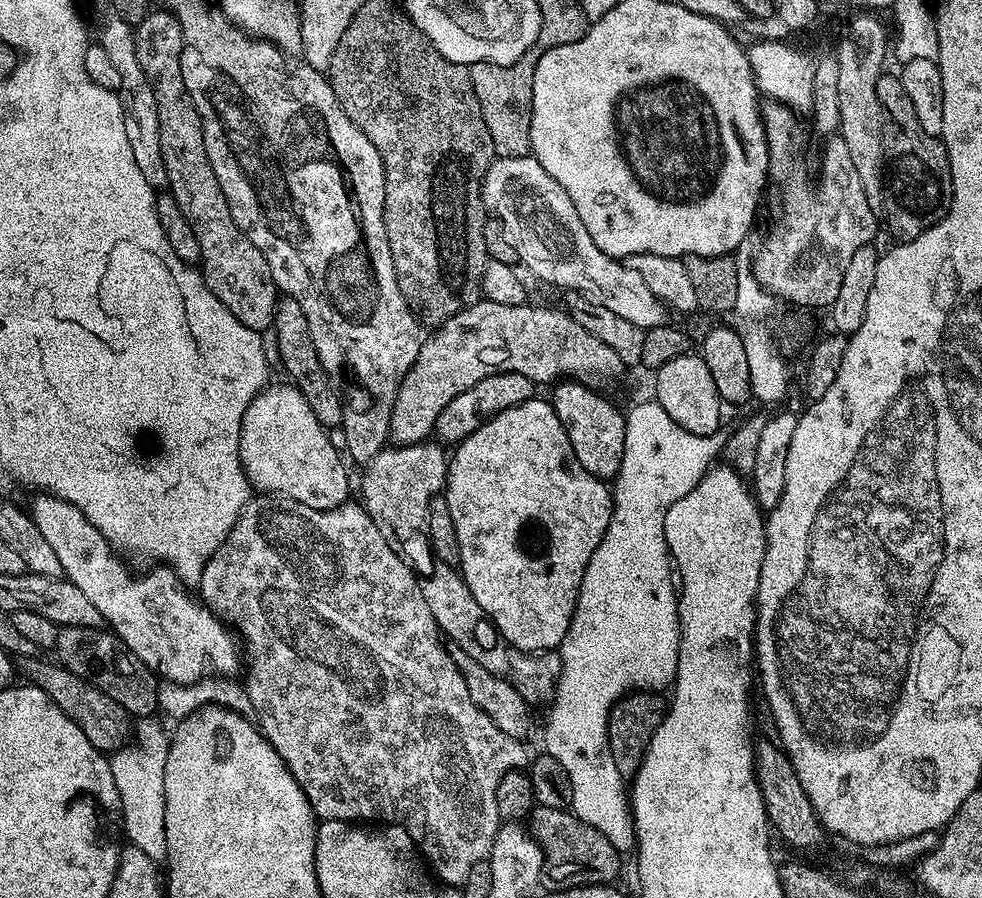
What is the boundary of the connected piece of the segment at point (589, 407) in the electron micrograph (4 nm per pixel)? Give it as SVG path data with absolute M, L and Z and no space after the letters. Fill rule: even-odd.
M565 379L557 383L552 390L550 403L558 422L562 422L562 430L566 430L566 438L570 438L574 458L582 462L582 466L589 474L597 476L602 481L611 481L611 476L619 477L626 438L625 413L619 412L604 397L607 395L603 391L589 388L587 384L581 384L578 380Z

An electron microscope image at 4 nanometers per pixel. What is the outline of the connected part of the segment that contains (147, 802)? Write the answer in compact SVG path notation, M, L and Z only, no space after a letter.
M146 718L139 723L136 738L139 738L141 747L126 746L120 749L111 755L109 764L114 784L118 789L121 827L125 839L158 864L168 856L165 830L165 764L168 736L155 720Z

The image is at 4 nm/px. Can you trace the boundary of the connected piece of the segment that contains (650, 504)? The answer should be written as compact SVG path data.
M620 500L615 501L612 517L606 526L606 534L602 534L602 542L594 550L586 570L582 574L582 586L576 603L576 613L570 622L570 630L566 630L566 638L560 643L560 677L556 683L556 696L550 701L548 712L548 725L544 728L543 751L553 756L562 764L569 776L570 790L572 791L572 802L570 811L586 826L594 826L594 830L602 830L617 852L621 854L631 853L636 847L636 831L632 828L632 813L630 802L626 797L626 780L618 770L612 753L608 751L608 715L616 701L627 696L629 692L660 692L667 689L677 679L676 667L678 666L678 650L680 649L680 615L676 612L678 603L678 588L673 580L674 565L668 554L666 538L664 537L664 517L662 508L659 508L652 500Z

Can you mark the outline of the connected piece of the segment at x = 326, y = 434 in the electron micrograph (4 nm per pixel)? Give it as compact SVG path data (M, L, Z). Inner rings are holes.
M272 382L261 388L260 393L250 402L250 406L246 406L246 414L240 423L240 461L249 485L257 493L285 496L319 512L341 508L350 500L345 457L341 449L335 448L332 444L329 429L322 427L318 418L314 418L310 402L306 402L306 398L296 389L296 385L291 382L283 383Z

